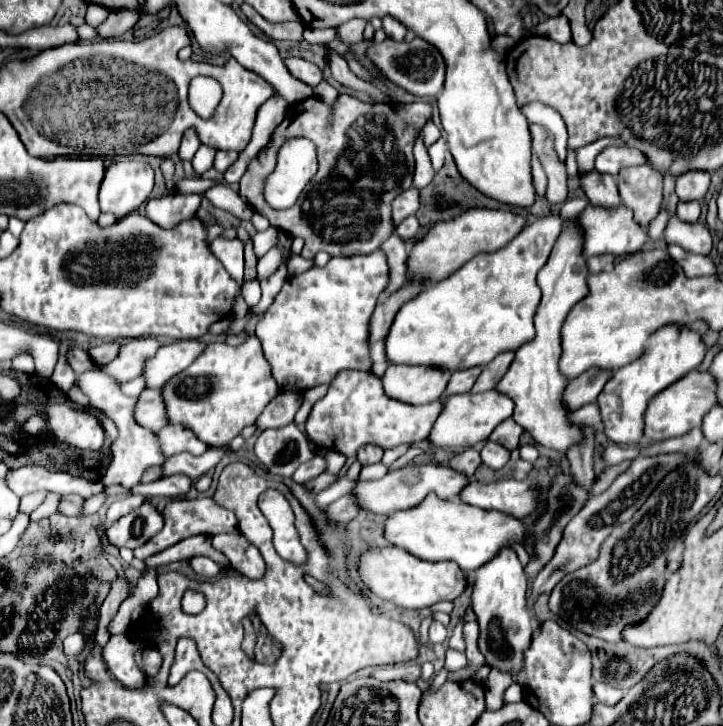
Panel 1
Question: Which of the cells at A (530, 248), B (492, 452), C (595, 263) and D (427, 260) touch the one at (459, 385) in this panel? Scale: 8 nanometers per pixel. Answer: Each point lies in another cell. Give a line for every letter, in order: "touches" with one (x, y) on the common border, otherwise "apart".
A: touches (466, 368)
B: apart
C: apart
D: apart

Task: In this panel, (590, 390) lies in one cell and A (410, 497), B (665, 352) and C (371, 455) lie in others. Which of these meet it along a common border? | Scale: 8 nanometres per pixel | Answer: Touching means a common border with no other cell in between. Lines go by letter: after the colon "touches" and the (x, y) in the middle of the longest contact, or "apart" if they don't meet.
A: apart
B: touches (604, 387)
C: apart

